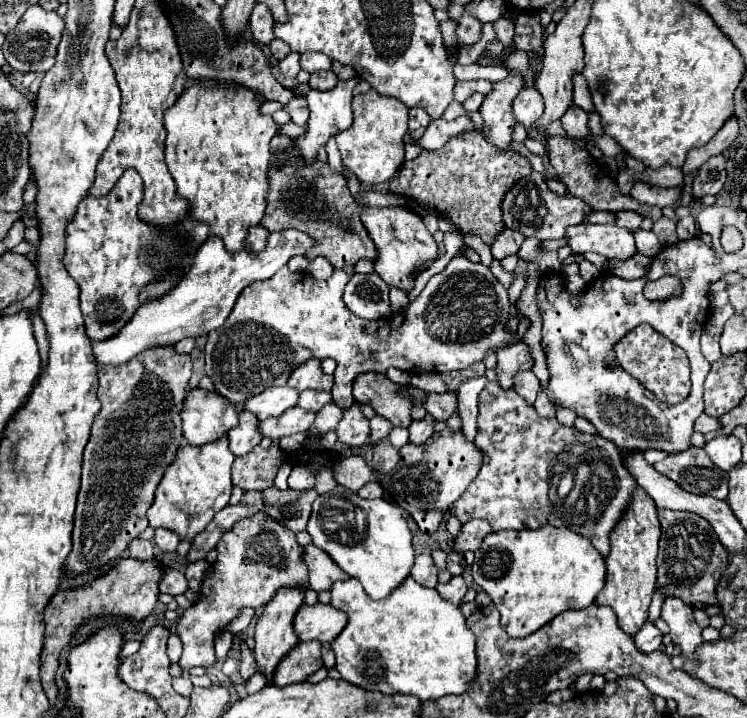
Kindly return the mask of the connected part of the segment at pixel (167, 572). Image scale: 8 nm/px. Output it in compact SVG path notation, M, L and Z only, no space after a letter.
M162 566L162 578L158 582L158 588L160 592L166 592L166 594L172 594L172 596L178 596L178 594L184 594L186 588L188 588L188 580L184 578L184 574L176 568L170 568L170 566Z

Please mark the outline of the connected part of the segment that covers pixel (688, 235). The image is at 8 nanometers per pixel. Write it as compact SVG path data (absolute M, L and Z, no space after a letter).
M684 216L684 218L680 218L678 224L676 224L676 232L678 232L678 238L680 238L680 240L692 240L692 238L698 234L694 216Z

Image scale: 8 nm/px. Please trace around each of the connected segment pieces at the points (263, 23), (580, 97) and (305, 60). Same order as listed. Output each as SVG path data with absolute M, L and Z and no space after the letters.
M256 4L250 16L250 32L258 44L270 44L274 40L272 34L272 14L264 4Z
M576 74L574 76L574 102L576 102L576 106L584 108L586 112L590 112L594 108L592 106L592 100L590 100L588 86L586 86L586 80L582 78L582 74Z
M306 52L306 54L302 54L300 64L302 64L302 70L306 70L310 74L332 68L332 62L324 54L318 54L318 52Z

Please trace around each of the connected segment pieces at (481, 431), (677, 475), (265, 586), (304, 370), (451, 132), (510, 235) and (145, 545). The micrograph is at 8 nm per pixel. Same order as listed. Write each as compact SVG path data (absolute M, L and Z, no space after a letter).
M488 382L480 394L480 414L478 414L478 436L474 440L474 444L480 448L482 452L482 468L478 472L478 476L474 478L472 486L466 490L466 494L462 494L462 498L458 498L458 502L454 502L454 506L450 506L450 514L456 516L462 524L470 522L474 518L486 520L492 526L492 532L500 532L500 530L524 530L524 528L540 528L544 524L554 524L554 526L566 526L586 538L590 538L590 542L600 550L602 556L608 556L610 552L610 532L614 530L614 526L622 520L624 512L628 510L630 502L632 502L632 494L638 488L636 478L628 472L628 468L624 466L624 454L622 450L618 450L612 442L606 440L598 440L598 458L606 458L606 474L598 476L596 474L596 490L586 490L586 496L582 496L582 492L578 492L576 498L568 498L562 500L556 492L556 486L552 484L554 480L554 464L558 462L558 448L568 448L576 442L580 442L582 434L576 432L574 428L566 428L562 424L556 424L558 420L546 420L546 418L538 418L534 406L528 406L514 388L504 390L498 382Z
M688 448L672 454L670 458L656 462L654 468L682 486L686 492L712 496L718 500L728 498L728 472L720 470L704 448Z
M258 512L244 518L224 532L216 552L216 562L206 570L202 580L200 598L186 608L178 620L176 636L184 644L180 668L188 672L194 666L210 668L216 664L214 640L226 630L226 626L238 616L242 608L266 606L280 588L308 588L306 566L302 566L302 546L296 542L294 532L278 526L270 516Z
M312 358L310 362L304 362L302 366L298 366L298 370L294 370L294 374L290 376L288 386L296 388L298 392L302 390L330 390L330 386L334 384L332 376L324 374L320 368L320 360Z
M468 114L464 116L458 116L456 120L452 122L446 122L446 120L432 120L430 126L426 128L424 136L420 140L416 140L422 148L426 150L438 150L442 148L450 138L454 136L460 136L464 132L474 132L476 130L476 124L472 122L472 118Z
M506 228L502 230L502 234L498 234L496 242L492 244L492 256L496 260L502 260L506 256L516 255L524 240L525 237L522 236L522 233Z
M132 540L128 546L128 554L134 560L152 560L154 558L154 544L150 540Z

